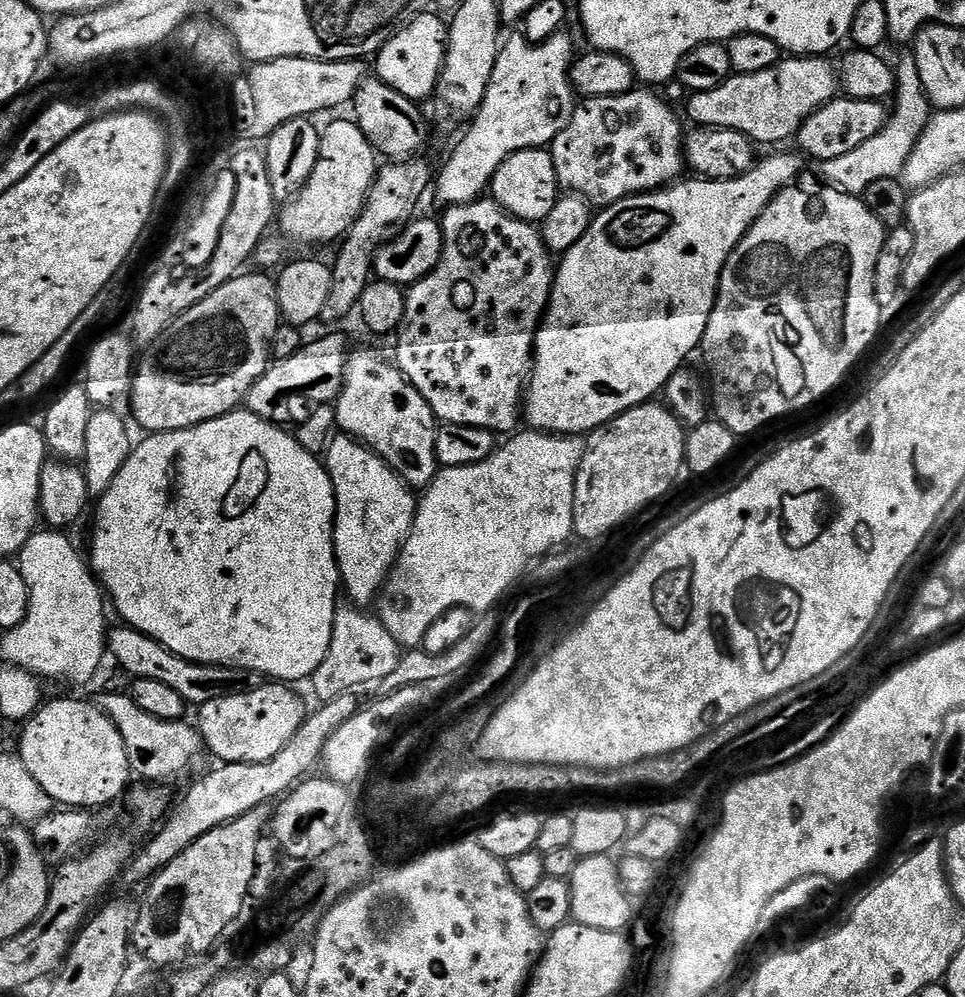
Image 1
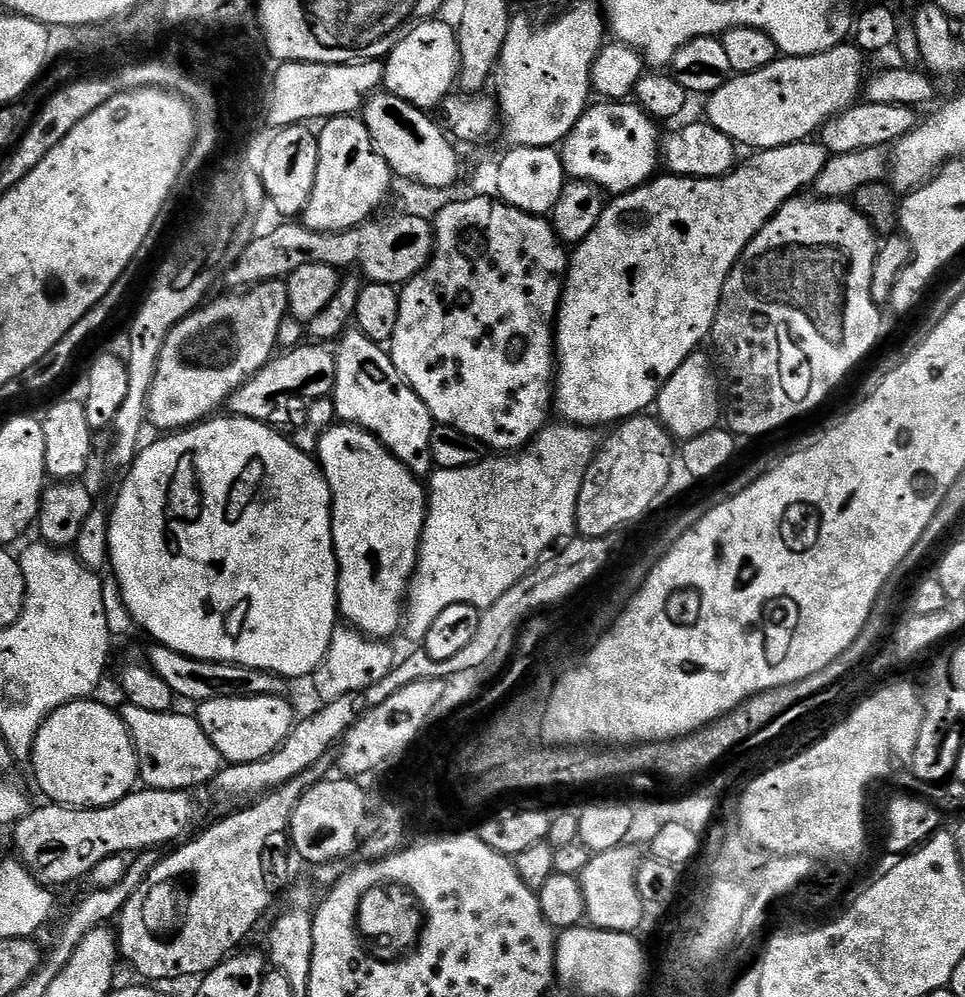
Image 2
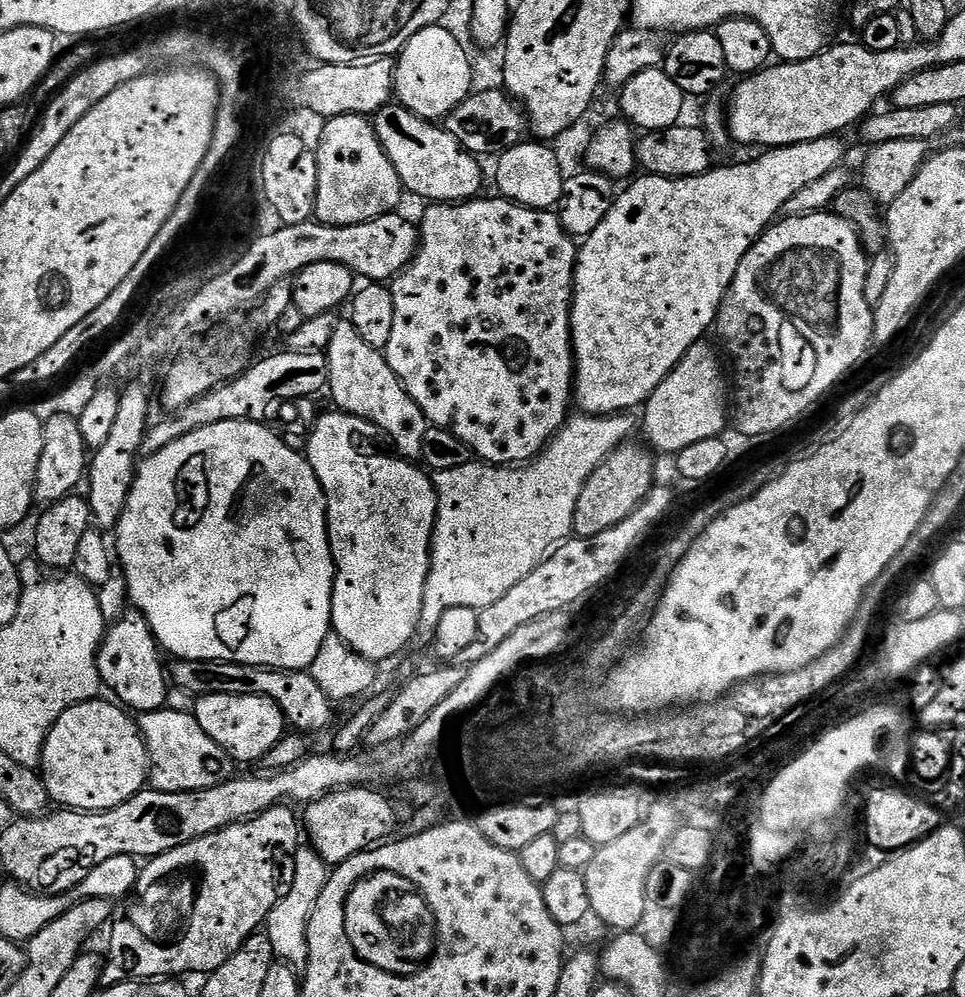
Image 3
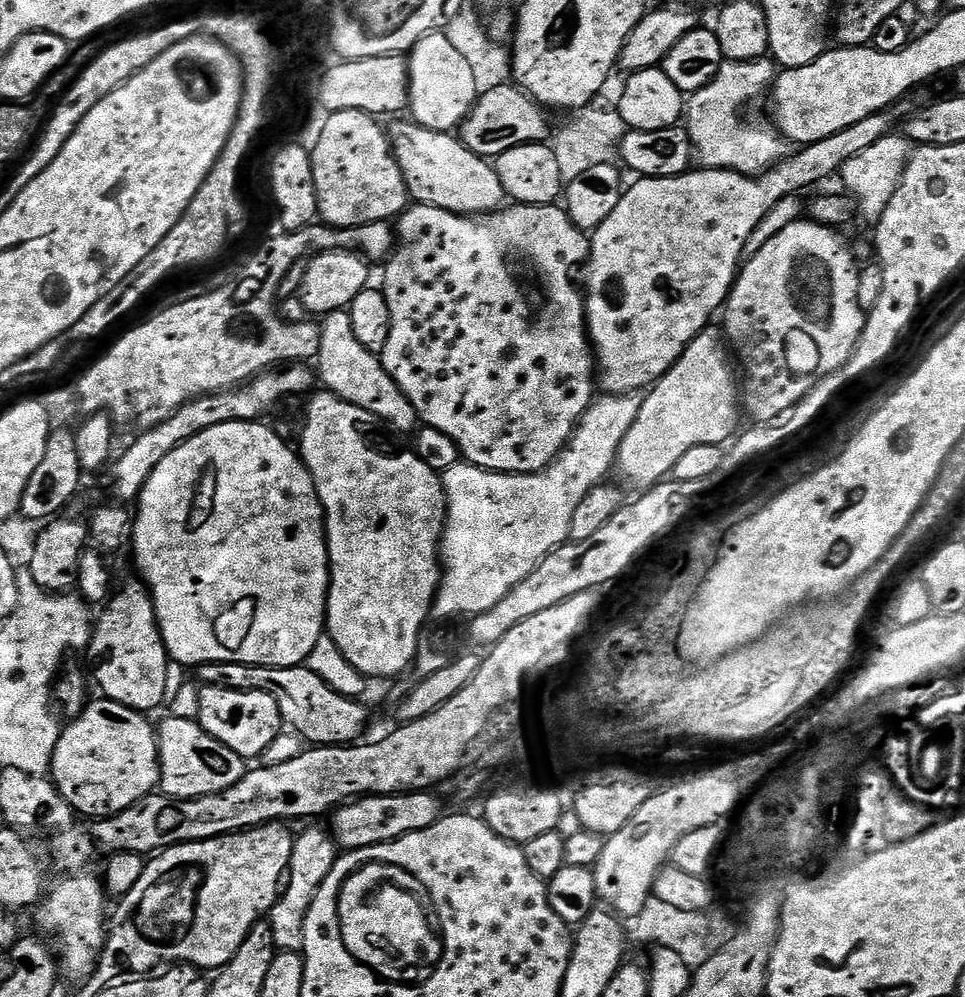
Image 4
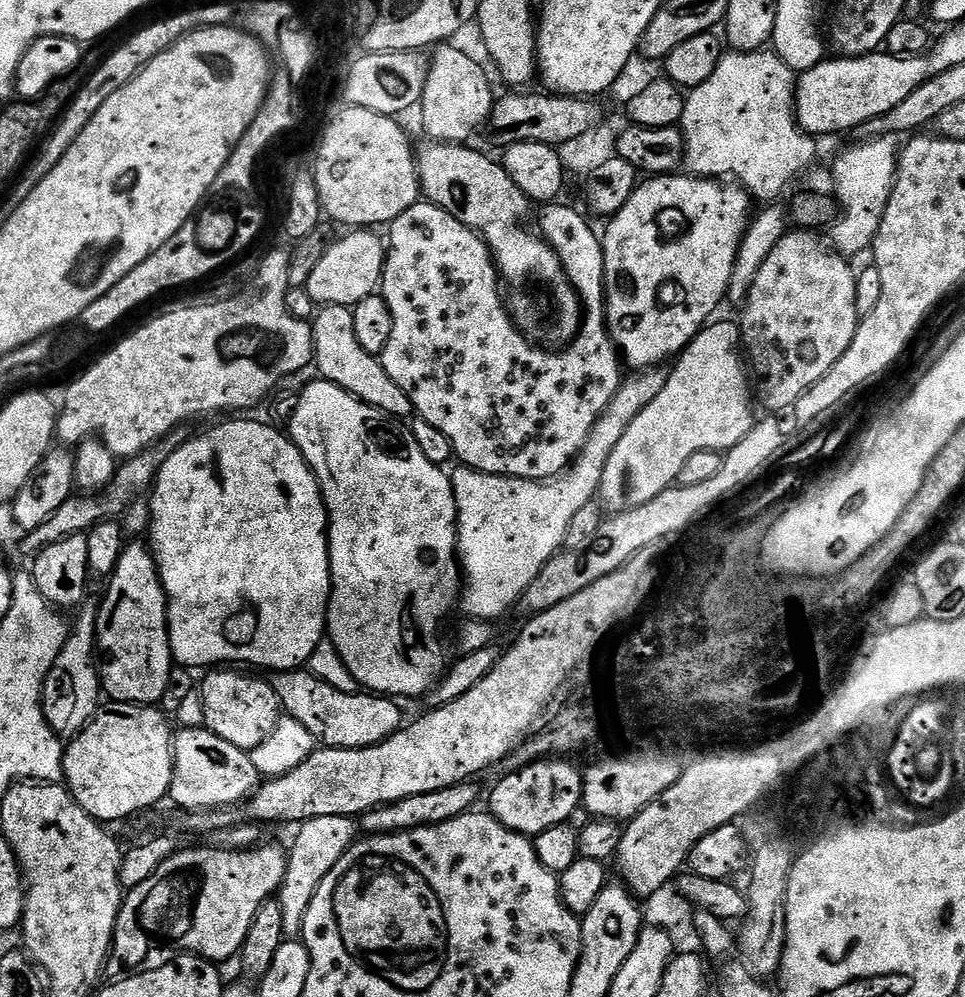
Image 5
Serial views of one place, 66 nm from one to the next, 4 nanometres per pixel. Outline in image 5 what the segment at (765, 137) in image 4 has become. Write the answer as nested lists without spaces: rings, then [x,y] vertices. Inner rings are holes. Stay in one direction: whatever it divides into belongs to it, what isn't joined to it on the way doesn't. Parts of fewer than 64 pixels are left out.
[[[725,51],[718,66],[714,66],[714,74],[687,93],[684,113],[678,123],[684,134],[683,167],[701,178],[731,178],[743,185],[748,195],[757,201],[772,202],[780,198],[784,187],[795,176],[802,175],[816,156],[817,141],[803,132],[796,120],[797,79],[797,73],[786,66],[775,51]]]

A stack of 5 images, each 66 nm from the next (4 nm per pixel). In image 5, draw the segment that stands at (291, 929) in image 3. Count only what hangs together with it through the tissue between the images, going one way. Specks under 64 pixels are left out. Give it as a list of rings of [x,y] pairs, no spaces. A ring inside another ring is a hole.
[[[327,816],[326,818],[314,818],[303,821],[299,825],[300,833],[292,844],[292,849],[287,849],[287,864],[285,866],[285,878],[281,882],[278,891],[278,899],[282,906],[282,926],[284,935],[288,938],[296,938],[303,933],[306,910],[310,910],[310,902],[314,902],[314,894],[318,886],[334,870],[334,866],[348,852],[348,849],[358,839],[358,824],[350,816]]]

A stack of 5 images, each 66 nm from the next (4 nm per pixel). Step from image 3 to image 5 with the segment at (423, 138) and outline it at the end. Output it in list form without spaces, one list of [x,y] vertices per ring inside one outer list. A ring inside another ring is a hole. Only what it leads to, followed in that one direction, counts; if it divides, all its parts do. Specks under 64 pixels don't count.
[[[428,142],[428,145],[426,145],[424,149],[419,149],[416,158],[416,170],[420,173],[420,190],[423,199],[427,201],[427,203],[436,204],[442,210],[446,210],[454,218],[458,218],[458,222],[462,222],[465,226],[467,226],[467,228],[472,228],[479,234],[479,236],[482,237],[482,239],[484,239],[485,244],[488,245],[488,249],[492,251],[492,259],[496,262],[496,271],[502,281],[502,284],[510,284],[510,282],[512,282],[514,286],[518,286],[518,288],[520,288],[520,286],[526,282],[526,276],[530,276],[530,274],[538,274],[538,276],[542,276],[544,280],[552,280],[552,282],[554,282],[554,290],[556,290],[556,288],[560,288],[560,290],[556,290],[556,294],[558,294],[558,302],[560,302],[564,308],[562,308],[562,322],[560,322],[560,324],[556,324],[556,350],[563,349],[565,346],[571,344],[580,332],[580,325],[582,323],[582,301],[580,299],[580,293],[566,292],[566,282],[570,279],[569,273],[562,266],[562,262],[558,258],[558,254],[552,249],[552,247],[549,246],[548,241],[540,235],[539,231],[532,229],[531,232],[526,225],[520,224],[528,216],[530,201],[526,194],[522,194],[522,190],[518,190],[518,186],[514,186],[514,182],[510,178],[510,174],[506,174],[503,163],[496,161],[495,164],[490,157],[483,156],[482,153],[475,152],[474,149],[468,147],[472,146],[465,146],[464,144],[446,144],[443,142]]]

